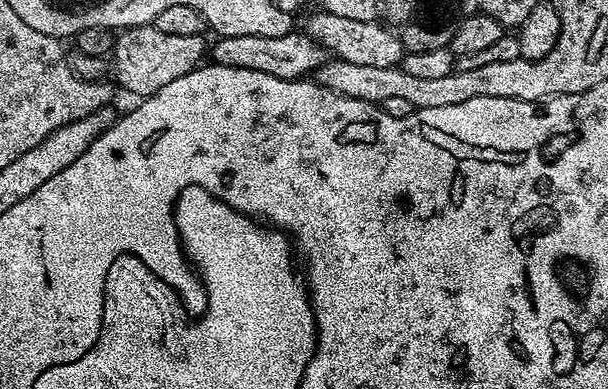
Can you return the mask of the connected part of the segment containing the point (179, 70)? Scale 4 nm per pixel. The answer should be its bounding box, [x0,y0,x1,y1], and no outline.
[112,27,208,97]

